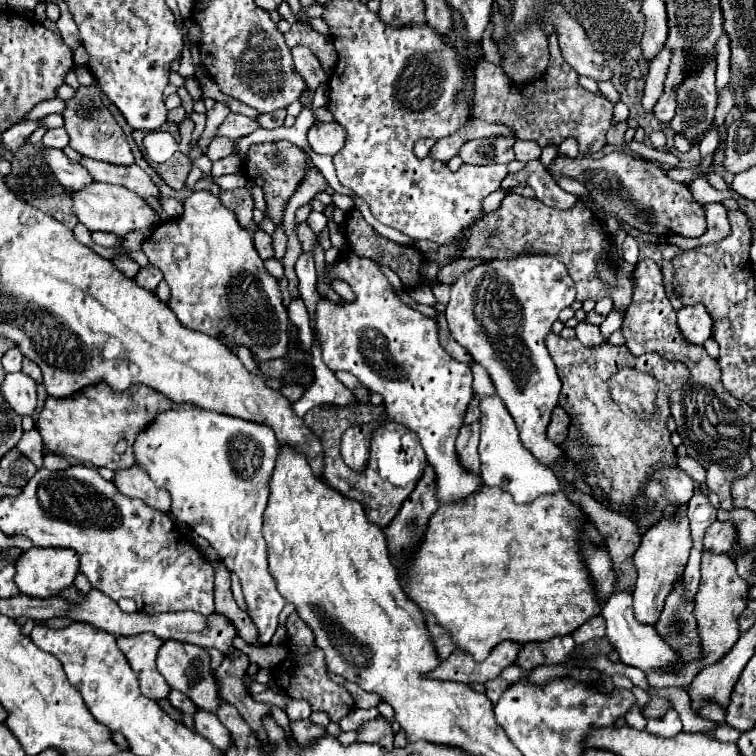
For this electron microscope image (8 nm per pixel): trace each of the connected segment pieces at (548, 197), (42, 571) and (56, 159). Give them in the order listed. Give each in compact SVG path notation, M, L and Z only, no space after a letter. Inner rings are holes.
M538 159L526 163L526 169L522 173L516 173L516 175L510 173L504 179L502 187L508 189L508 187L516 187L518 183L528 183L536 191L536 197L544 205L554 207L554 209L572 209L578 201L578 197L574 193L566 193L556 185L556 181L548 173L548 169L544 169Z
M38 549L24 551L16 567L16 585L28 595L58 595L64 587L72 585L78 573L78 553L74 549Z
M46 149L44 159L48 159L52 173L68 191L80 191L94 181L80 163L70 161L60 149Z

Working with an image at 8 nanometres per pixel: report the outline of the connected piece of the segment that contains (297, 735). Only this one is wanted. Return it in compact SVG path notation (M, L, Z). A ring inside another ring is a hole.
M310 719L290 723L290 727L292 727L292 731L294 731L294 739L296 739L302 747L306 747L308 743L312 743L312 741L316 741L316 739L320 739L320 737L326 735L326 729L324 729L324 727L316 727L314 723L310 723Z

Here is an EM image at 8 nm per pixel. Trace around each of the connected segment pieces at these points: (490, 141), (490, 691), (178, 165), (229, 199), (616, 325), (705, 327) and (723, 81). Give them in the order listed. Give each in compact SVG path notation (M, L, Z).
M488 137L488 139L474 139L462 145L460 157L464 163L470 165L488 165L488 163L510 163L514 161L514 137Z
M498 677L498 679L494 679L494 681L488 681L488 683L486 683L486 695L488 695L488 699L490 699L492 703L496 703L508 685L510 685L510 683L504 681L502 677Z
M176 151L170 161L166 163L150 163L154 167L154 171L172 187L172 189L182 189L186 183L186 177L192 169L192 163L186 155L182 155L180 151Z
M232 189L232 191L220 191L220 201L224 207L236 213L236 219L240 227L248 227L252 223L252 195L250 191L244 189Z
M614 309L614 311L606 317L606 321L600 325L600 331L602 331L604 339L608 341L608 337L610 337L614 331L620 329L620 325L622 325L622 313L618 313L618 311Z
M702 303L688 305L678 311L678 327L688 341L702 345L712 335L712 317Z
M727 35L721 36L717 43L717 59L716 59L716 89L719 92L723 89L726 84L730 81L730 46L729 46L729 39Z

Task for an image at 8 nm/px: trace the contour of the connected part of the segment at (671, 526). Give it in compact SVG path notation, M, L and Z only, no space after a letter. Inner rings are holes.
M682 505L676 515L664 517L658 525L654 525L644 537L642 545L634 555L634 563L638 567L638 579L636 579L636 589L634 589L634 615L640 623L654 625L664 609L664 601L668 593L674 589L676 581L684 573L684 567L690 557L692 549L692 533L688 527L688 517L686 517L686 505Z

